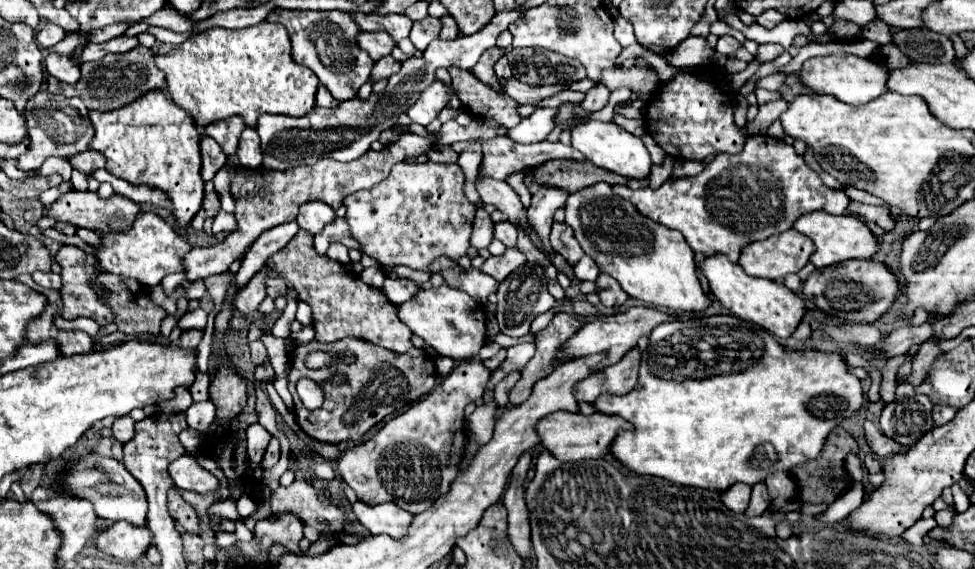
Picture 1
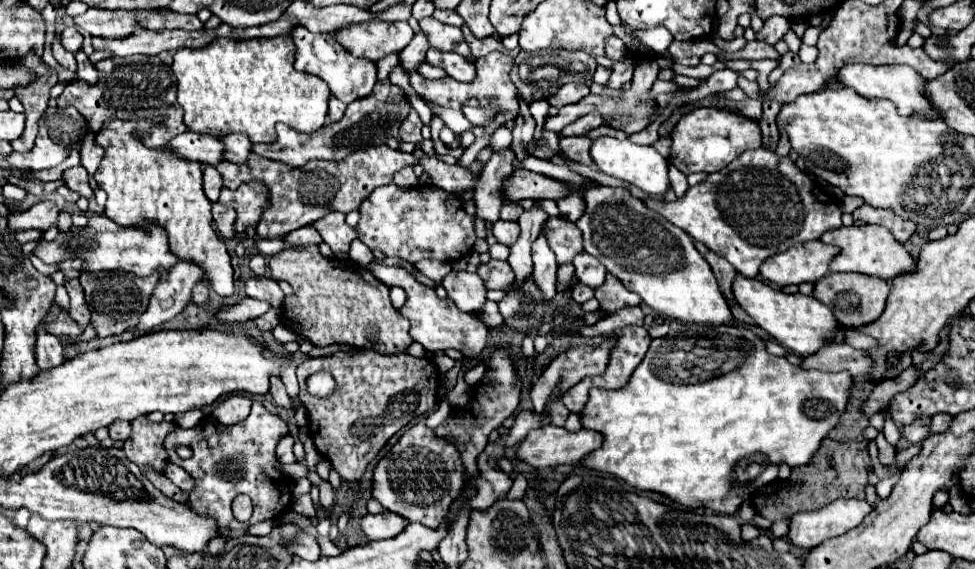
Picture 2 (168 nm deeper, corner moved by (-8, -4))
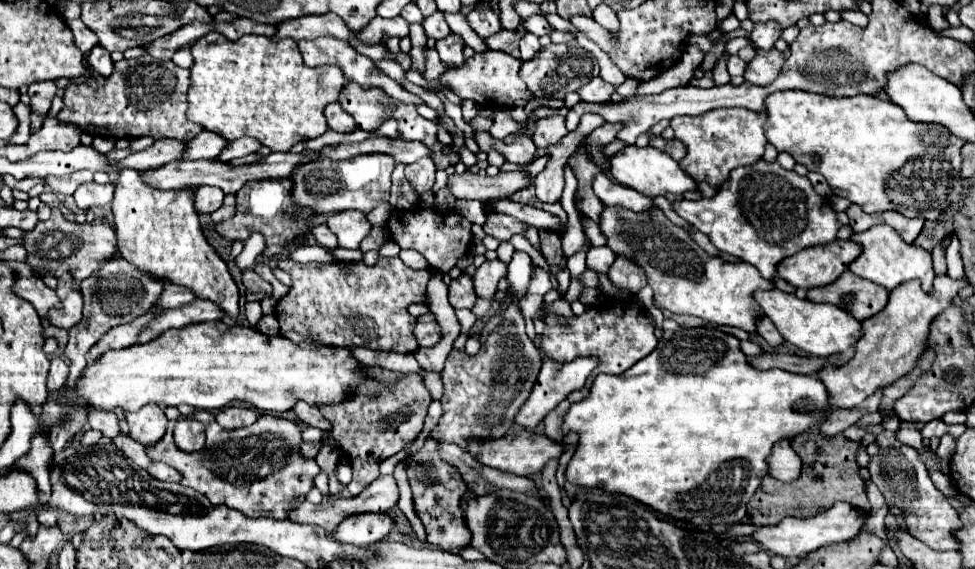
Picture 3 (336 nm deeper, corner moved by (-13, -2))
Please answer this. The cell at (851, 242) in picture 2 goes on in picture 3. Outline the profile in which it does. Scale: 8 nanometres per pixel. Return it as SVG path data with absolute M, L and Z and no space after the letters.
M885 223L883 225L873 225L871 229L867 229L863 233L857 233L851 239L857 241L863 247L863 253L855 259L855 263L849 265L849 271L853 271L855 275L859 275L863 279L869 279L869 281L873 281L877 285L881 285L887 291L893 291L895 287L899 287L905 281L911 281L911 279L919 279L925 293L931 293L933 291L935 273L933 273L931 253L925 251L923 247L907 245L897 235L897 231L893 231L893 227L889 227Z

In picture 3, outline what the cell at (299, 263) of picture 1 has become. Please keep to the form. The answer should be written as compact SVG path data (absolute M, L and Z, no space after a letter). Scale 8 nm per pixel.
M379 257L373 267L365 263L297 263L293 259L281 259L279 269L291 275L291 289L285 297L281 297L275 305L275 317L281 325L281 335L301 343L305 339L315 339L321 345L337 345L337 347L369 347L381 351L395 353L413 353L419 349L417 339L413 337L415 317L409 315L407 307L411 303L423 303L425 287L431 277L431 271L415 271L401 263L399 257L387 259Z

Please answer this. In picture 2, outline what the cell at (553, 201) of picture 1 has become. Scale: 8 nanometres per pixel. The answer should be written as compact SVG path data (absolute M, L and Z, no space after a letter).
M544 229L540 231L538 239L532 243L532 259L534 259L532 277L534 277L536 285L542 289L544 297L548 297L548 301L550 301L556 295L556 269L558 269L558 263L556 263L556 257L554 257L550 245L548 245Z

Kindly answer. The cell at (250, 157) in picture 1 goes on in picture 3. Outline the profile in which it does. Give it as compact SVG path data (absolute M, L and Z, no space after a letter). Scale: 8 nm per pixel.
M203 129L197 137L193 137L187 143L187 147L183 151L183 159L189 159L189 161L215 159L219 155L219 151L223 151L223 149L225 149L225 139Z

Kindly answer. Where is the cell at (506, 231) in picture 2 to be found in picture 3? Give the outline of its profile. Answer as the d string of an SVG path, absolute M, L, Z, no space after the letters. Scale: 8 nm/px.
M487 213L487 221L483 225L485 233L495 237L497 241L509 241L513 235L521 233L523 237L529 239L529 243L541 251L541 243L539 243L539 229L527 223L521 223L509 215L497 215L497 213Z

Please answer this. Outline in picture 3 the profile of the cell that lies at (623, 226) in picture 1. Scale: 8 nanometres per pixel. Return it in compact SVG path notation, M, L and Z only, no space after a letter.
M605 207L601 215L601 231L607 237L607 247L611 247L617 255L629 255L635 259L637 265L641 265L647 273L647 283L653 287L655 293L655 305L665 307L673 313L687 313L701 317L705 321L717 323L717 325L731 325L739 327L747 333L757 331L757 319L761 319L765 313L755 303L753 293L759 289L773 289L773 281L767 281L761 277L761 273L749 265L749 263L727 263L721 257L709 257L693 239L689 239L687 231L673 225L661 209L649 211L649 215L635 215L633 211L625 211L619 207Z

